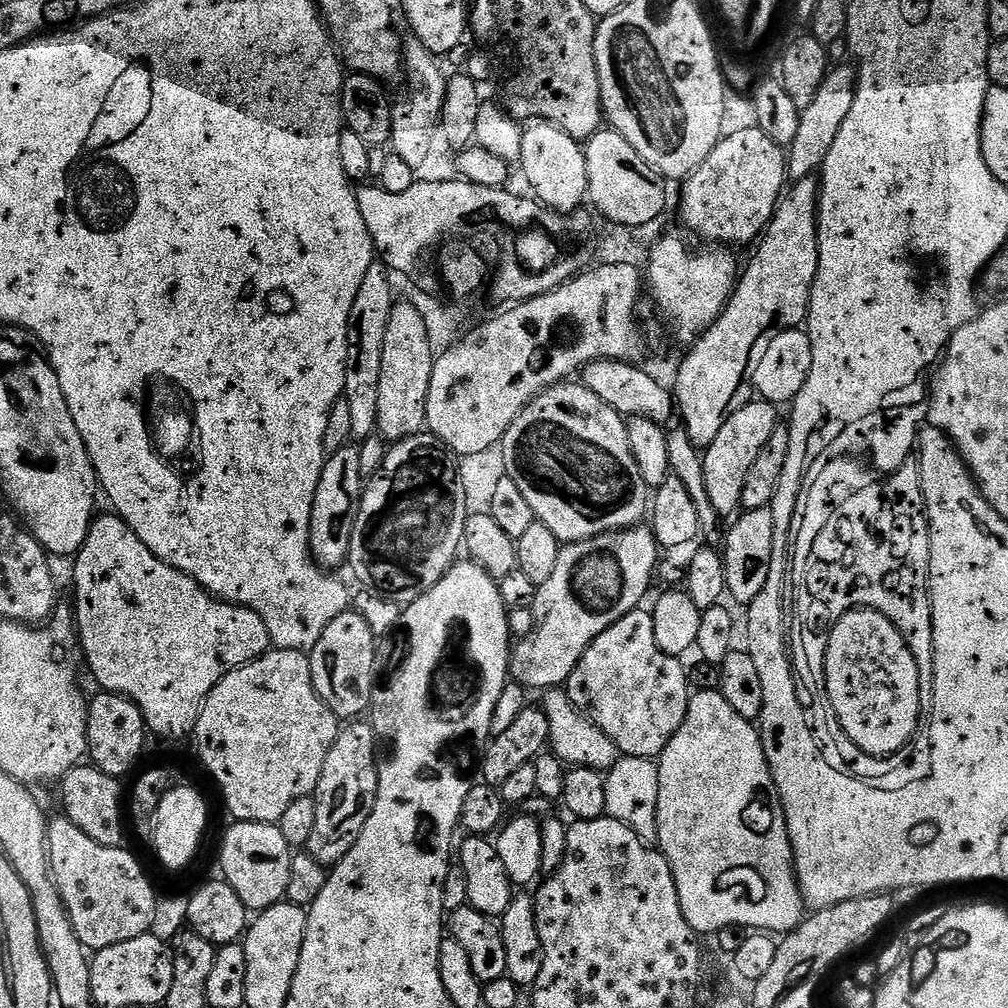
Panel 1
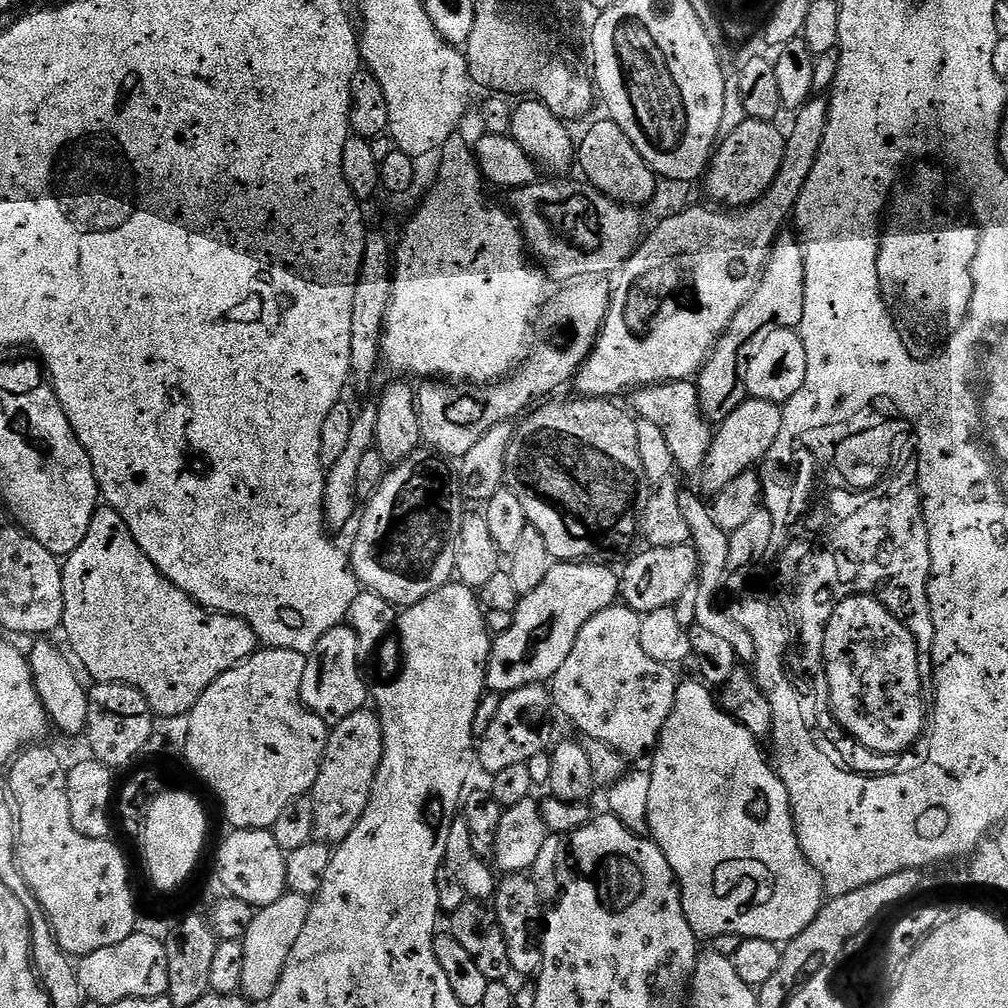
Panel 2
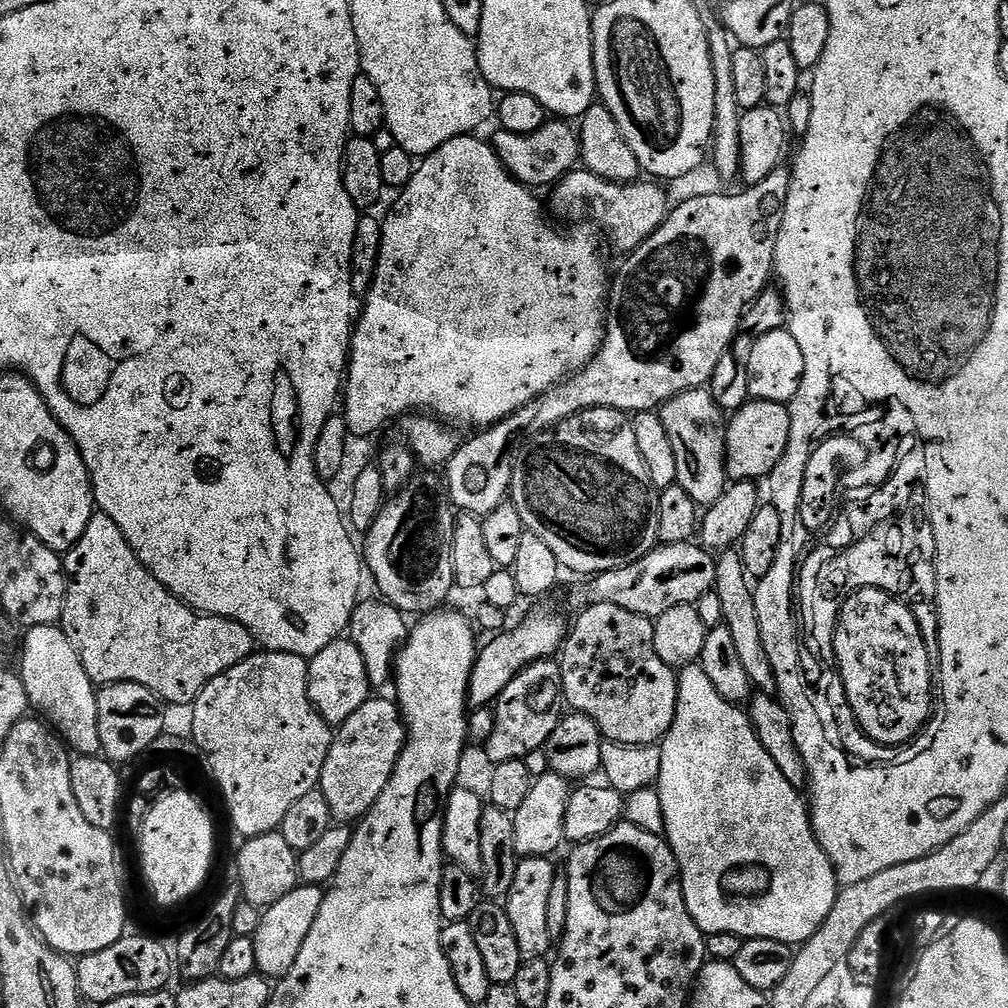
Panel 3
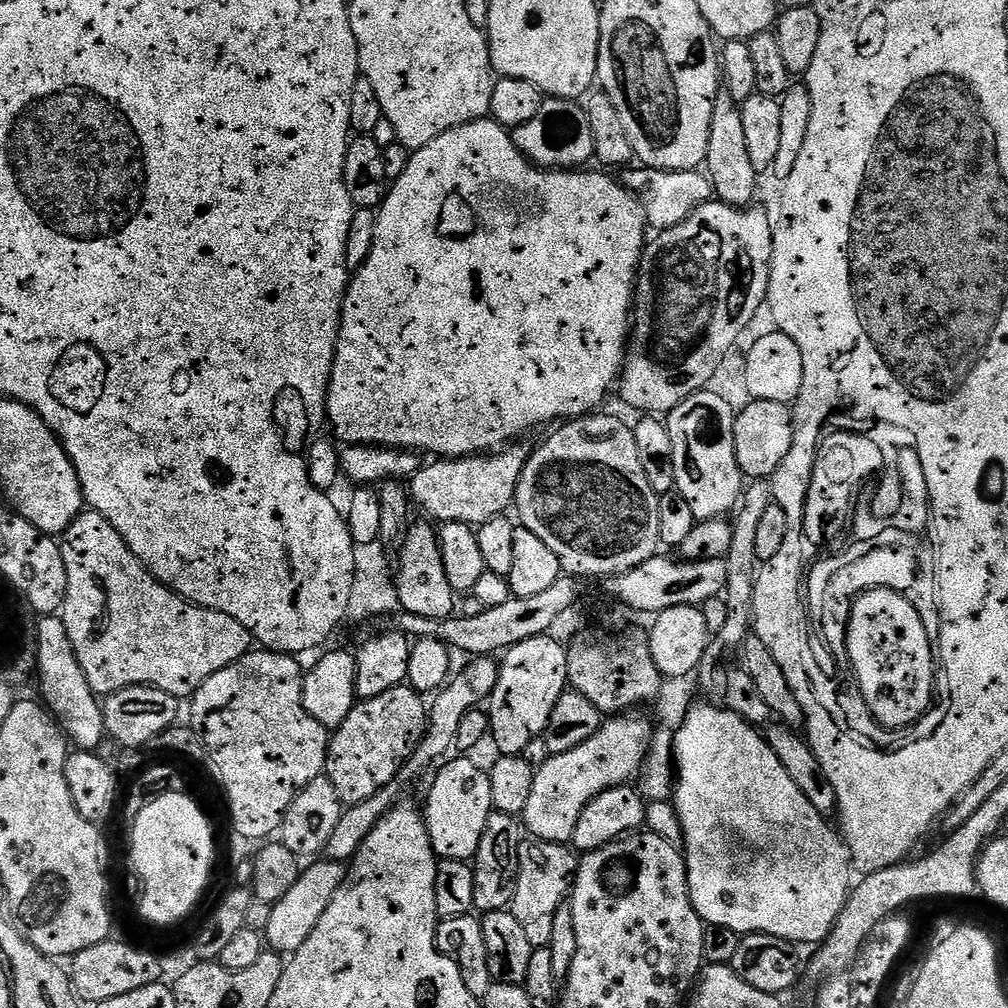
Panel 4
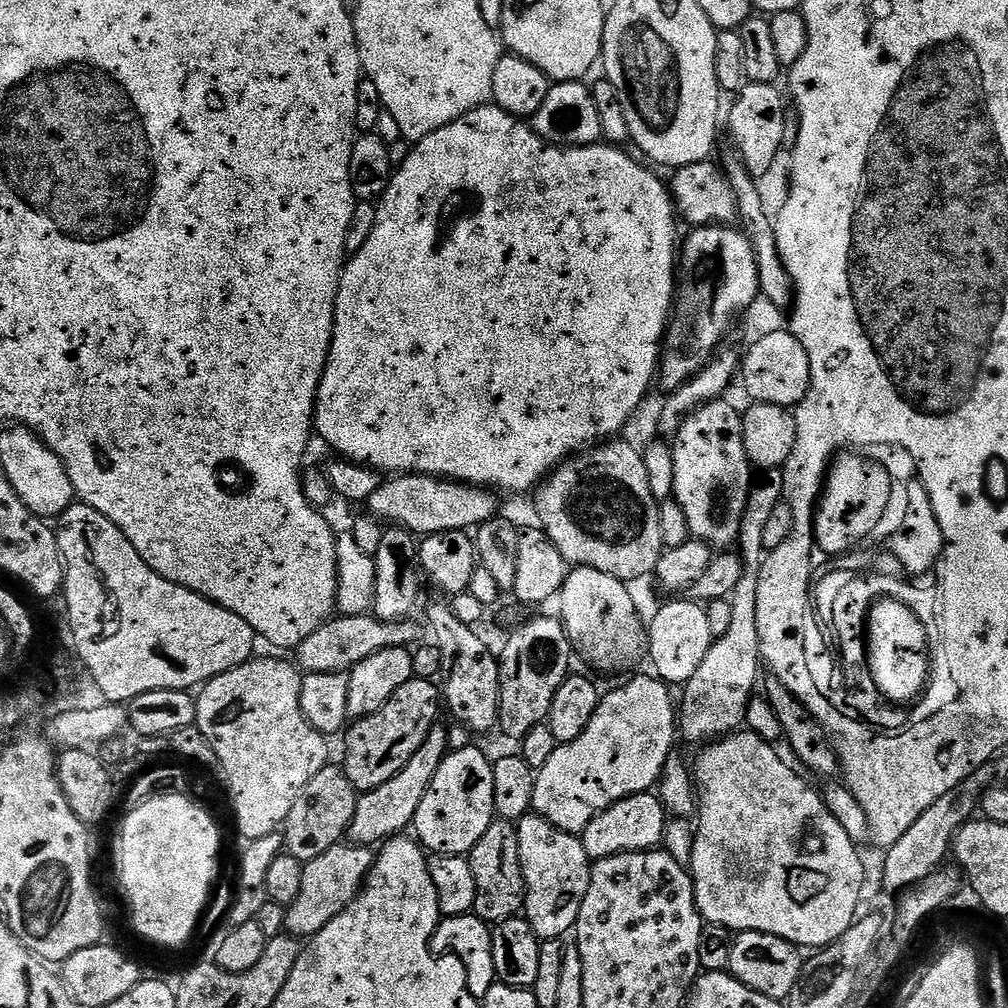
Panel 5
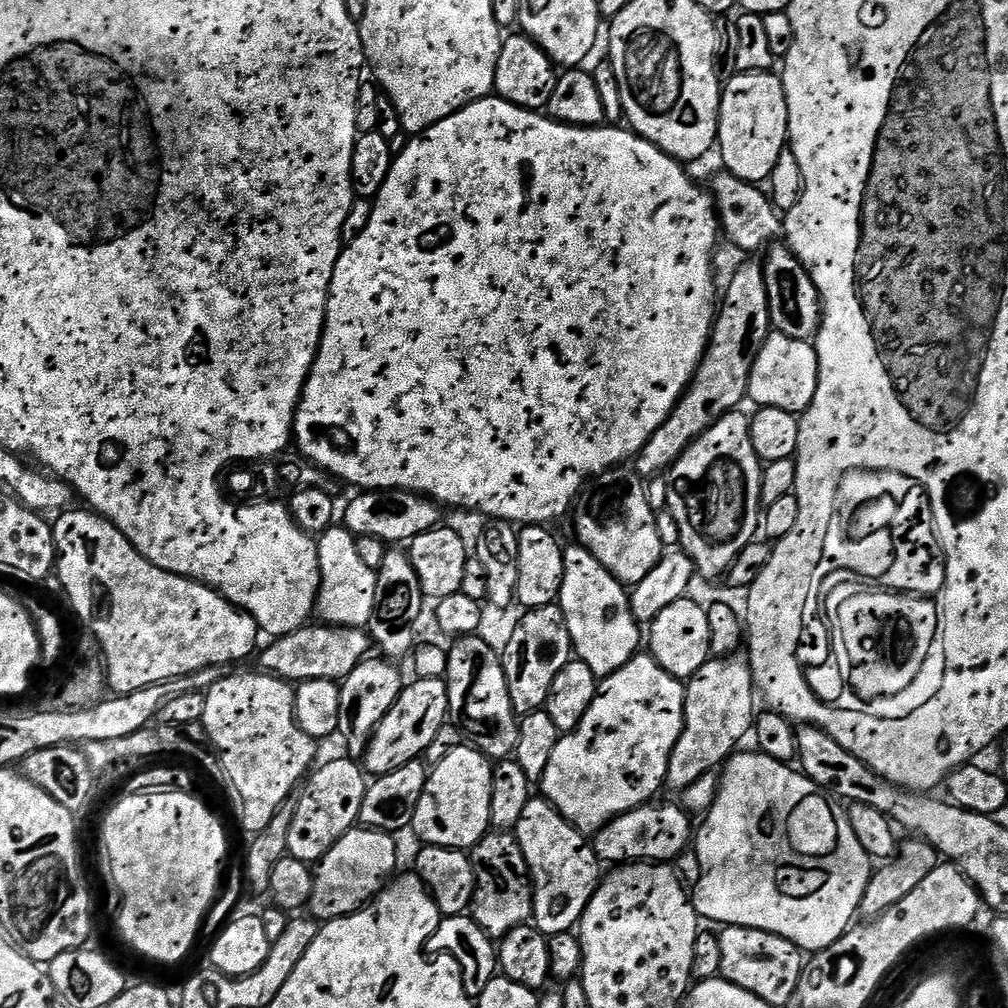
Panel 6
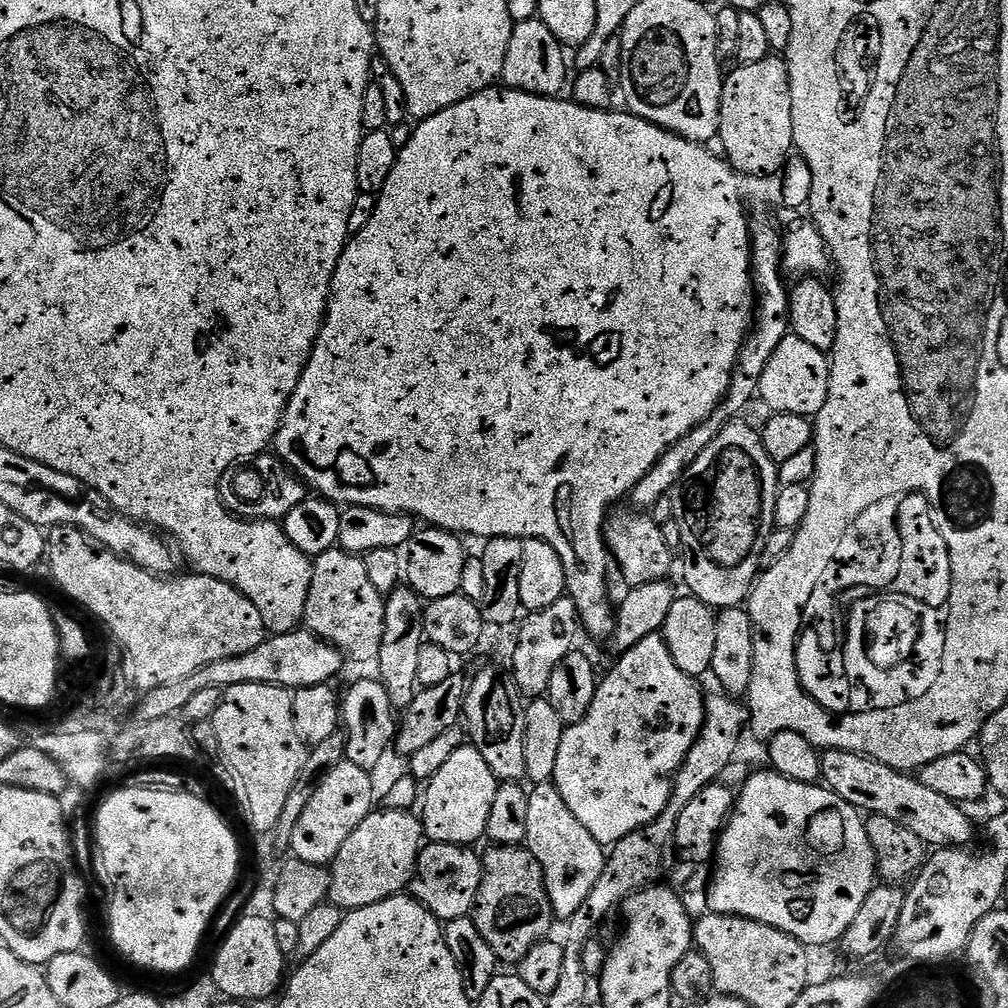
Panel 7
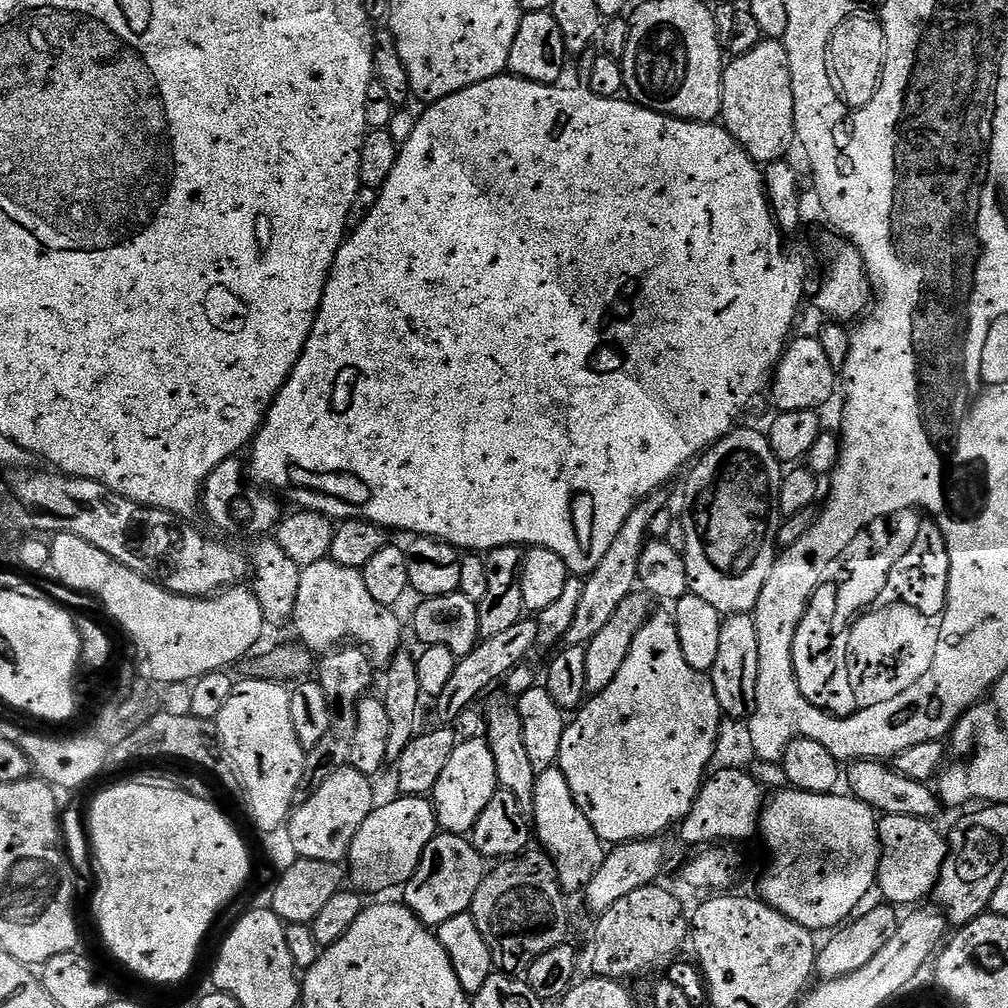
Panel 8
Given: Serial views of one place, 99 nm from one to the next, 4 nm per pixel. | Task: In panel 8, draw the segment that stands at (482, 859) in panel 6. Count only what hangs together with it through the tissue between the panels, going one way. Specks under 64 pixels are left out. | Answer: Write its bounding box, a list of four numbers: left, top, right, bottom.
[470,850,568,974]

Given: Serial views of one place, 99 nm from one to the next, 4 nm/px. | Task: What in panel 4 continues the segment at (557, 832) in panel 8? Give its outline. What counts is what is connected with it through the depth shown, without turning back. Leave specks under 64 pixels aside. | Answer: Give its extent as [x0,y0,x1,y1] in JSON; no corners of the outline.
[510,838,578,949]

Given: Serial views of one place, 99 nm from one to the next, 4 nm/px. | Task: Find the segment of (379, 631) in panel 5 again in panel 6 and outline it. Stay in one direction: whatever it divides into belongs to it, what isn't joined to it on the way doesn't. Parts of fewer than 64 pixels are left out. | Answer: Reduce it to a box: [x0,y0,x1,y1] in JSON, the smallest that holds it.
[259,622,374,682]

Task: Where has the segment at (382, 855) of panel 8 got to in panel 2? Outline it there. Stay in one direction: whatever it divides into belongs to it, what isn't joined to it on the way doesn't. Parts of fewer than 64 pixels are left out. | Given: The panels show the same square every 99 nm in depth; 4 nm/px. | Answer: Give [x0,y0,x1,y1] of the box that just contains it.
[242,891,311,1002]

